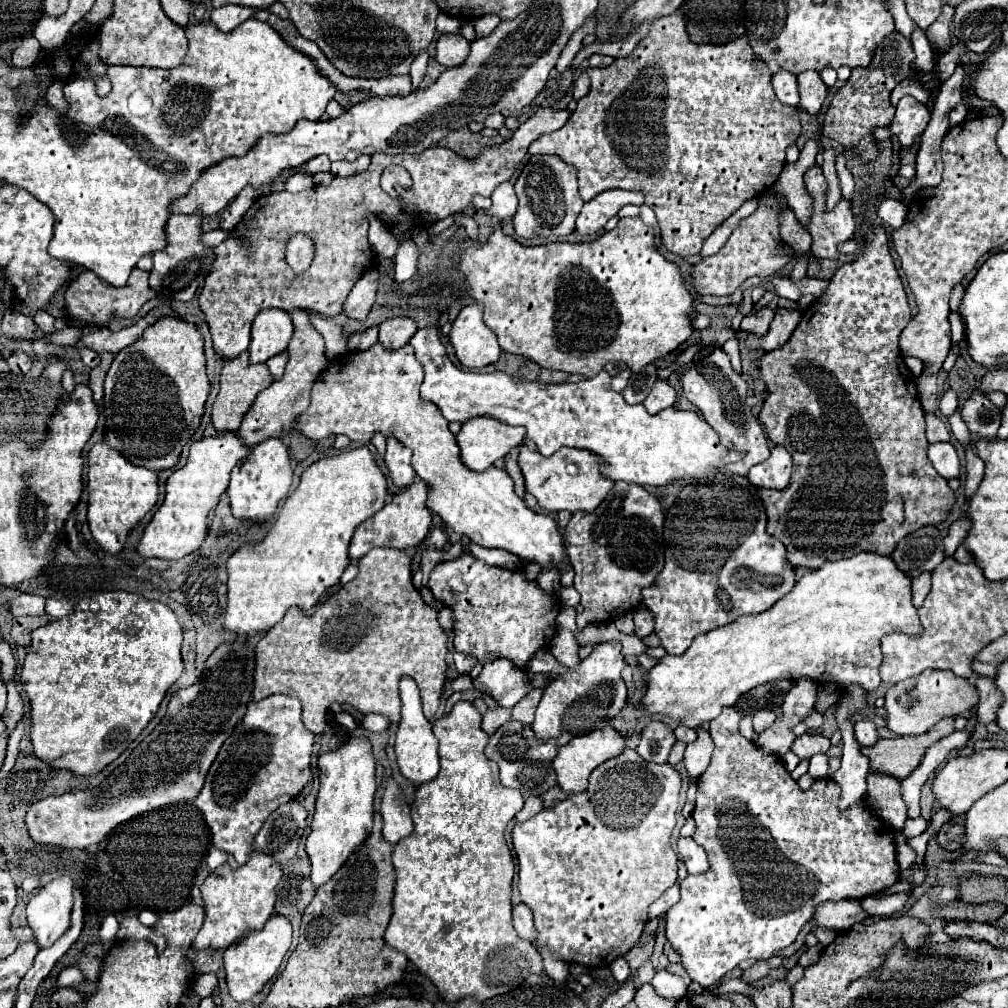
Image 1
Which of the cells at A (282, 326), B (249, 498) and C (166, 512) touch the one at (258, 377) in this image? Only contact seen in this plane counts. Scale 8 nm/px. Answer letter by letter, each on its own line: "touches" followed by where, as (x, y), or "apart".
A: touches (253, 363)
B: apart
C: touches (229, 430)

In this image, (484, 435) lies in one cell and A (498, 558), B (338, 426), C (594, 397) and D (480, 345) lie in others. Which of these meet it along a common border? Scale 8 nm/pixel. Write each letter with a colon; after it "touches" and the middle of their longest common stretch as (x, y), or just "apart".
A: apart
B: touches (462, 460)
C: touches (501, 422)
D: apart

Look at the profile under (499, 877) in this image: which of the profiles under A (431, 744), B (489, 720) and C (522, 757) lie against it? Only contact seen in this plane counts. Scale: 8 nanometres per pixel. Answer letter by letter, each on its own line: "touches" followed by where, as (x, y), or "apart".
A: touches (439, 755)
B: touches (482, 728)
C: touches (499, 771)

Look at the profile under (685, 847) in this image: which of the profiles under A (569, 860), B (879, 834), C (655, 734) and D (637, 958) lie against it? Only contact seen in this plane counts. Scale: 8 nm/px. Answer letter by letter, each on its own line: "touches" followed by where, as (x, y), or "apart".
A: touches (676, 850)
B: touches (707, 857)
C: apart
D: apart

